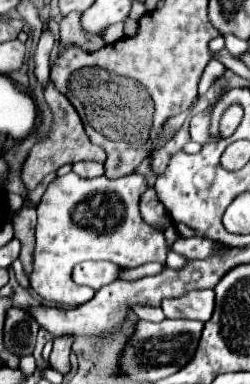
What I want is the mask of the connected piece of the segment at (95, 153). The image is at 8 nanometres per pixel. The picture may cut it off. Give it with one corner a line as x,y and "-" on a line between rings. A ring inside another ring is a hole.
47,82
47,86
45,86
45,100
47,100
47,104
49,104
51,110
53,110
53,126
51,126
49,138
43,138
39,144
35,144
35,146
31,148
29,158
27,158
25,166
23,166
21,178
23,178
23,182
25,182
25,186
27,186
29,192
33,192
33,190
37,188
37,184
39,184
47,174
57,172
63,164
75,164
75,162
79,162
79,160
105,162
105,152
103,152
99,146
95,146
95,144
89,142
89,138
87,138
87,134
85,134
85,128
83,128
81,120
79,120
79,114
75,112
75,108
71,106
71,102
69,102
69,100
55,88
55,84
51,84
51,82

